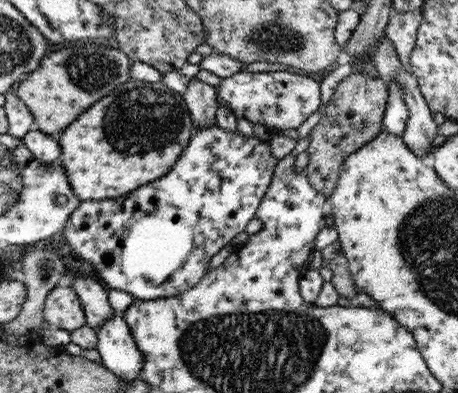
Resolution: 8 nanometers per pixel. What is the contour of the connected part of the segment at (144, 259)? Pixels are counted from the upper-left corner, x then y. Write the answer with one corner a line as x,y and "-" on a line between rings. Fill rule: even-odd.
211,123
209,127
192,126
191,139
187,143
187,148
181,151
177,163
171,167
165,175
155,179
127,195
123,195
117,199
111,200
93,200
89,202
81,201
79,207
71,213
71,217
67,219
65,227
61,232
62,236
67,240
67,244
83,257
83,260
91,262
91,266
95,266
95,270
99,272
100,281
103,282
108,289
122,290
132,294
135,299
153,300
175,296
188,288
193,288
207,272
209,272
209,262
227,244
231,244
232,238
235,238
240,232
245,231
247,223
255,218
255,214
263,201
263,196
271,184
275,166
279,159
271,153
269,142
258,137
245,136
239,131
227,131
217,123

